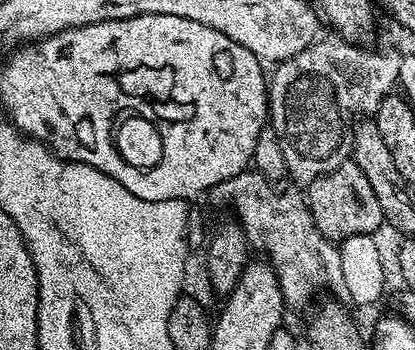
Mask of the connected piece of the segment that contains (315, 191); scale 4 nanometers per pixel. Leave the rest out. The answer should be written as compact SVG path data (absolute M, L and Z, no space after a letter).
M349 159L341 167L318 177L312 185L306 186L305 196L313 223L317 223L317 231L333 242L342 243L353 235L378 234L379 225L384 224L381 203L377 203L377 195L373 195L373 187L369 179L365 179L365 171L361 171L354 160Z

